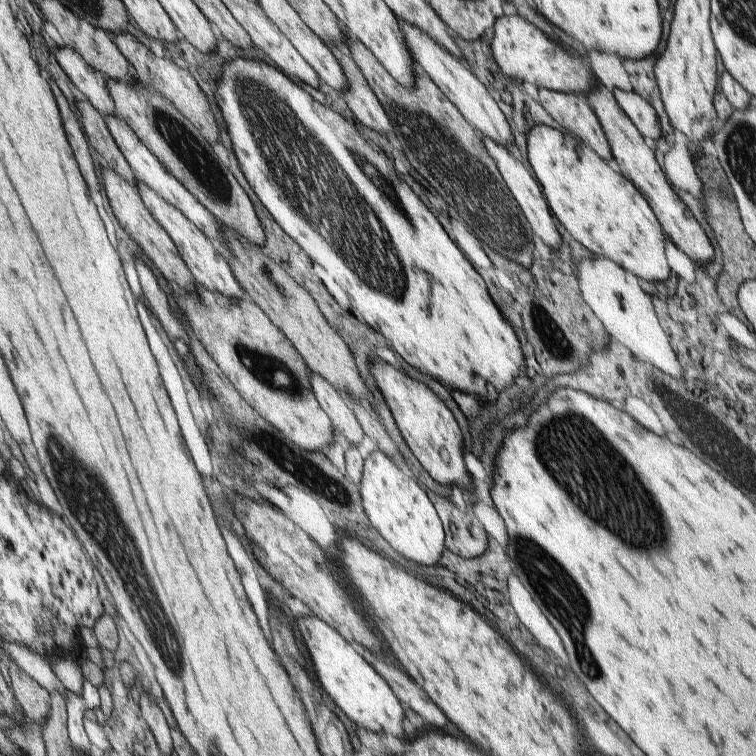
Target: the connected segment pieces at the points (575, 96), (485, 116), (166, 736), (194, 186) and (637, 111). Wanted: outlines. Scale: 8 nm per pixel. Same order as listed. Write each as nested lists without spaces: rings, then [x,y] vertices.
[[[541,88],[540,104],[554,120],[572,135],[581,138],[608,162],[612,146],[597,114],[588,106],[584,93],[563,93]]]
[[[401,21],[401,25],[414,62],[426,71],[426,74],[446,95],[446,98],[456,105],[456,108],[470,123],[470,126],[482,136],[490,137],[505,147],[508,142],[512,142],[512,130],[510,130],[502,110],[498,108],[494,98],[488,94],[486,86],[482,86],[480,80],[456,56],[452,56],[452,53],[446,47],[430,38],[426,31],[420,30],[417,26],[405,21]]]
[[[146,690],[141,694],[139,709],[141,718],[144,719],[148,728],[153,732],[160,750],[164,754],[170,754],[172,752],[170,728],[168,728],[168,723],[166,723],[162,710],[158,708],[158,704]]]
[[[109,77],[108,82],[111,95],[117,102],[115,114],[134,127],[142,142],[150,142],[150,150],[154,150],[154,154],[158,154],[158,158],[162,158],[162,162],[166,162],[166,166],[170,166],[170,170],[174,170],[174,174],[178,174],[178,178],[182,178],[182,182],[186,182],[186,186],[198,194],[197,201],[215,216],[219,224],[240,233],[252,244],[264,246],[265,231],[256,217],[250,198],[238,184],[238,179],[232,176],[232,171],[220,166],[212,146],[194,123],[174,107],[173,102],[157,90],[144,88],[138,80],[132,84]]]
[[[615,88],[613,93],[616,95],[617,102],[621,109],[632,119],[634,126],[641,131],[646,138],[658,140],[661,137],[661,124],[658,115],[650,102],[646,102],[639,94],[633,91],[624,92]]]

